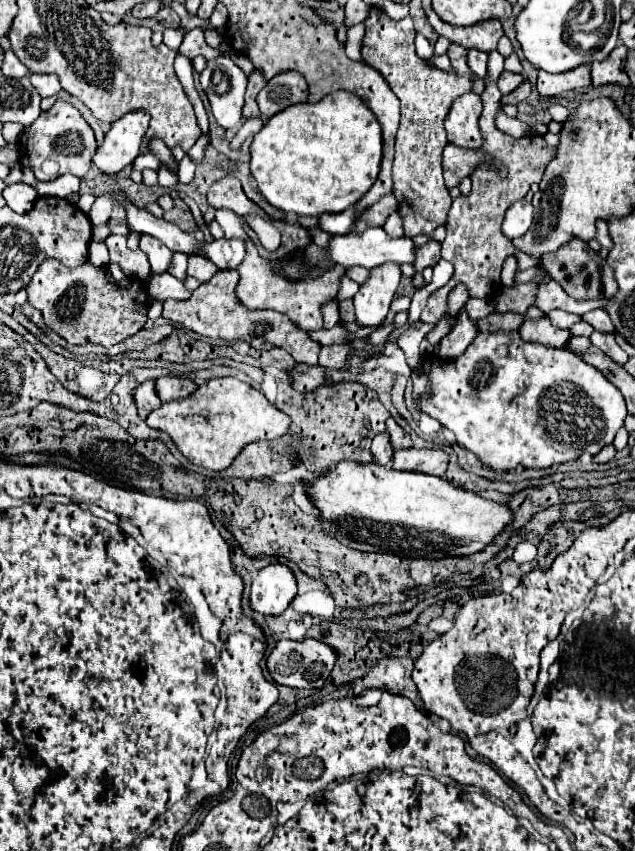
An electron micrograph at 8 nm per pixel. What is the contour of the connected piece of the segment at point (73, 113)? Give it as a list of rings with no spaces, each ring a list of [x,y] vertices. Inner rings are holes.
[[[56,101],[46,113],[38,117],[38,121],[34,121],[34,125],[24,129],[20,145],[20,163],[24,167],[30,167],[38,181],[54,181],[64,173],[72,173],[84,179],[90,169],[90,161],[96,153],[96,139],[92,127],[84,121],[80,111],[66,101]]]

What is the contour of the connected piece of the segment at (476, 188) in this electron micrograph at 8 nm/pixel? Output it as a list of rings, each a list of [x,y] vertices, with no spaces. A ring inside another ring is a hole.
[[[484,77],[484,91],[480,95],[484,103],[484,111],[480,117],[480,129],[484,135],[484,145],[482,151],[494,155],[508,167],[508,177],[500,179],[494,169],[478,169],[472,177],[472,190],[468,197],[458,197],[454,205],[450,207],[448,219],[446,219],[446,239],[442,243],[442,259],[450,261],[454,265],[454,277],[440,289],[436,289],[430,297],[428,303],[420,315],[422,323],[434,323],[440,321],[442,315],[446,315],[448,309],[448,293],[458,285],[466,285],[470,297],[480,297],[480,299],[490,299],[498,289],[500,289],[500,269],[502,263],[508,255],[514,255],[514,245],[510,239],[502,237],[502,219],[506,209],[518,201],[524,199],[524,195],[530,191],[532,183],[540,183],[542,173],[546,165],[554,159],[556,147],[548,147],[544,137],[540,135],[526,135],[522,139],[512,139],[504,135],[502,131],[496,129],[496,115],[500,111],[500,97],[498,87],[494,81]]]

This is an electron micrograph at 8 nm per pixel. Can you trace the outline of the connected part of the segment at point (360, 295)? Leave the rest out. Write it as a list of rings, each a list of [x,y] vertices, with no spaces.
[[[384,263],[370,271],[370,279],[354,295],[354,315],[360,327],[378,327],[384,323],[390,303],[400,283],[396,263]]]

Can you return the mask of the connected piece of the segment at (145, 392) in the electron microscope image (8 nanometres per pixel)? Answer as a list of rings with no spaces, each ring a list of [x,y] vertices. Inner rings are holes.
[[[146,381],[142,383],[136,393],[134,393],[134,401],[136,401],[136,407],[138,407],[138,415],[142,419],[146,419],[150,415],[150,411],[158,409],[162,405],[162,401],[158,399],[156,395],[156,389],[154,389],[154,381]]]

